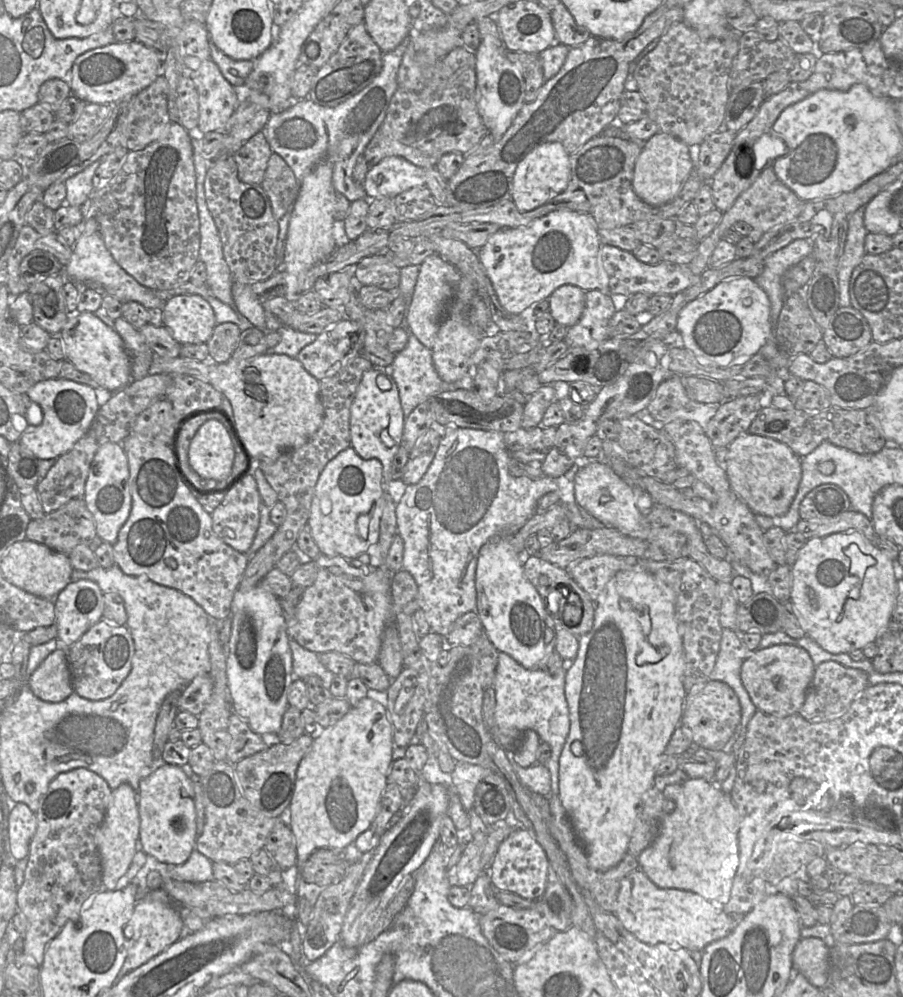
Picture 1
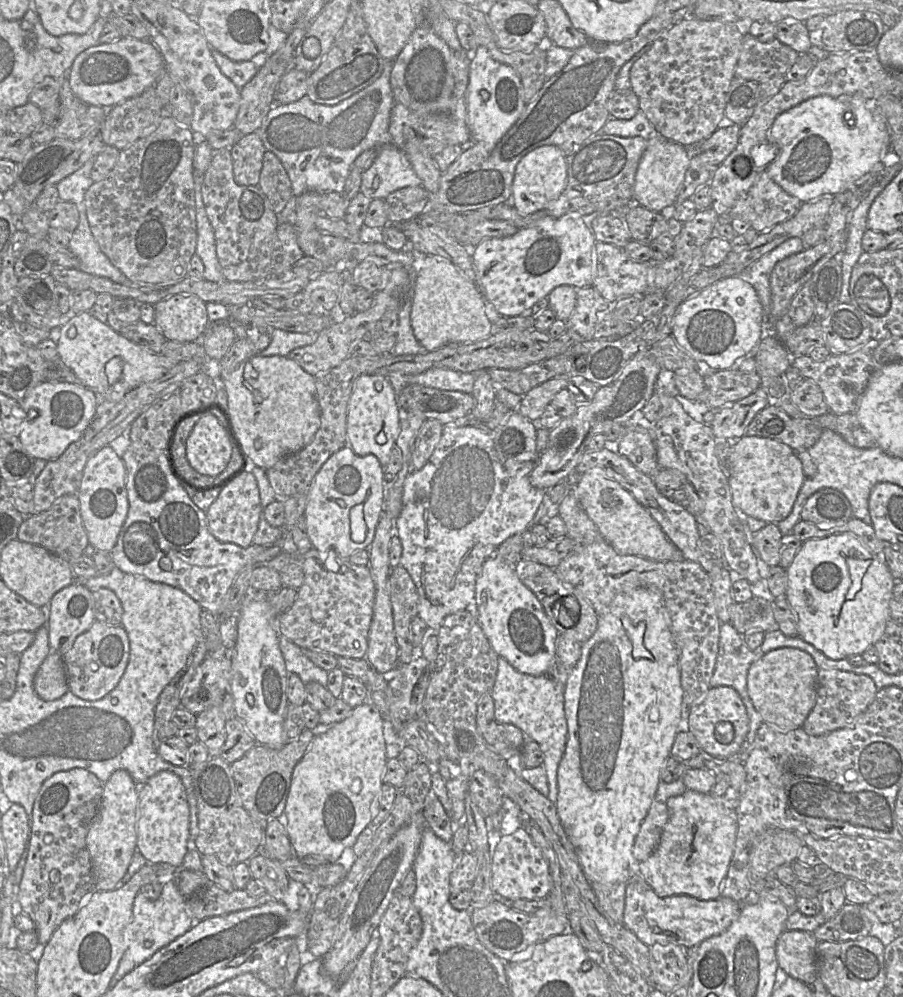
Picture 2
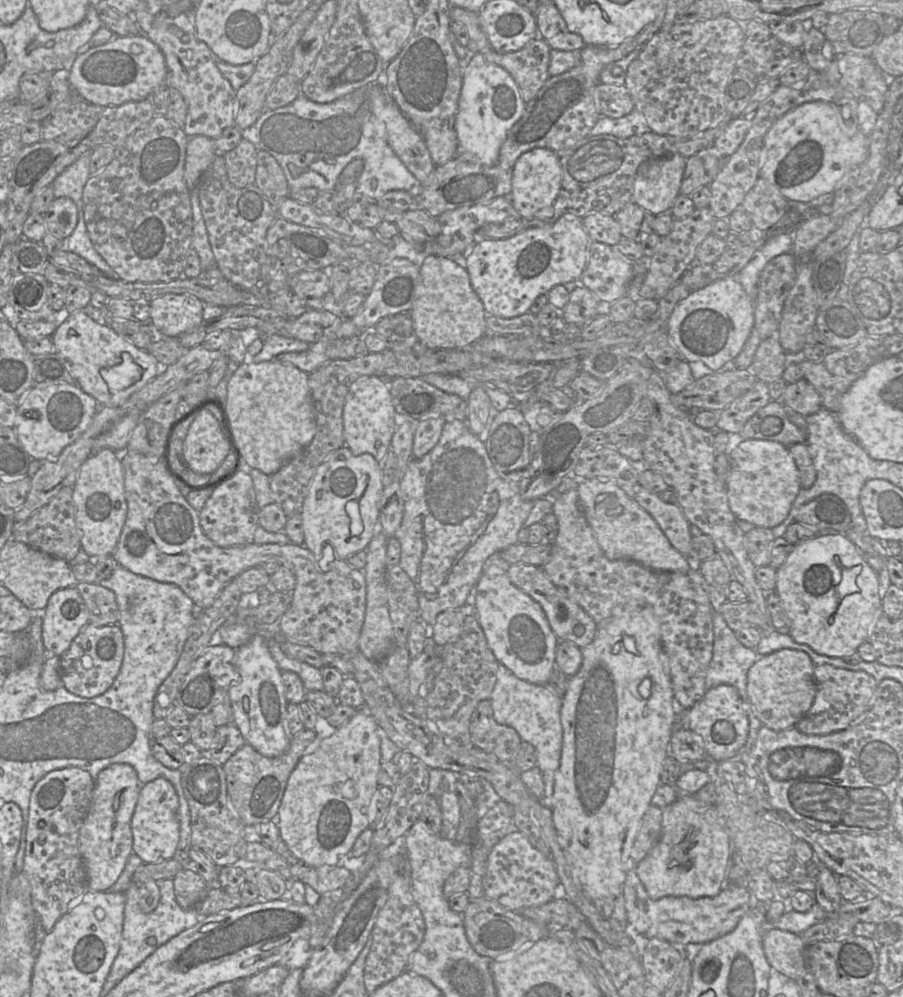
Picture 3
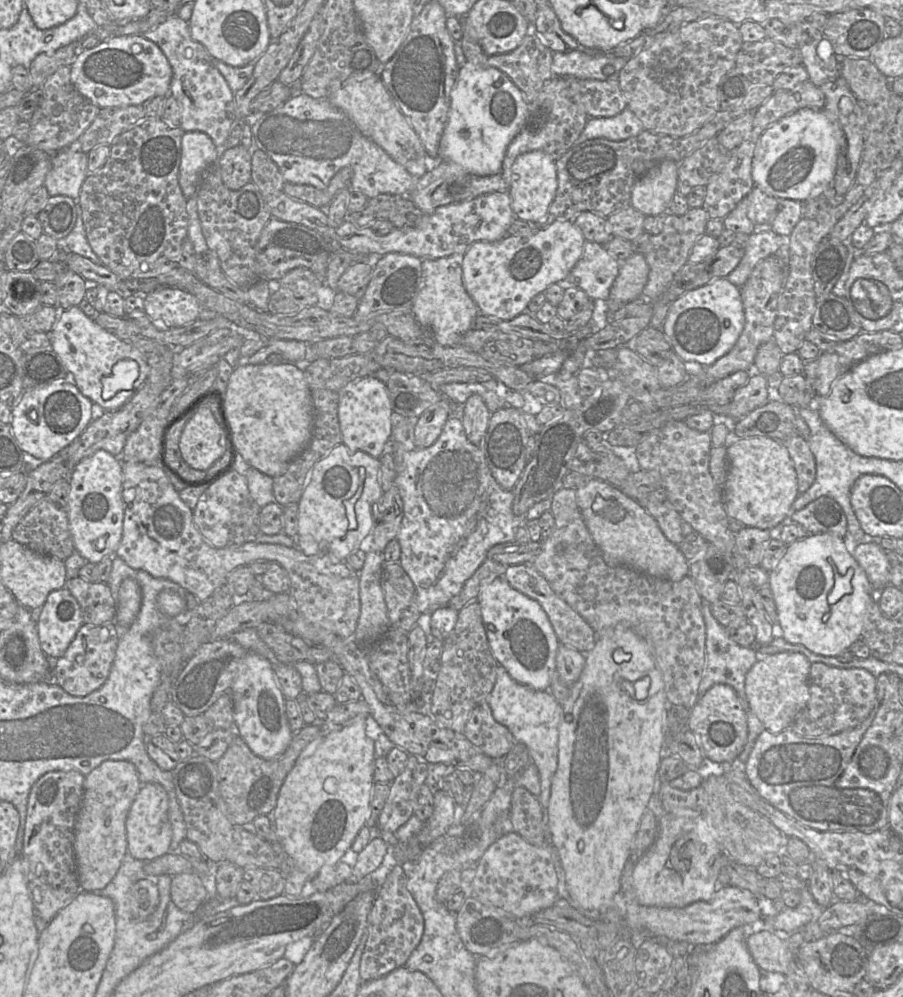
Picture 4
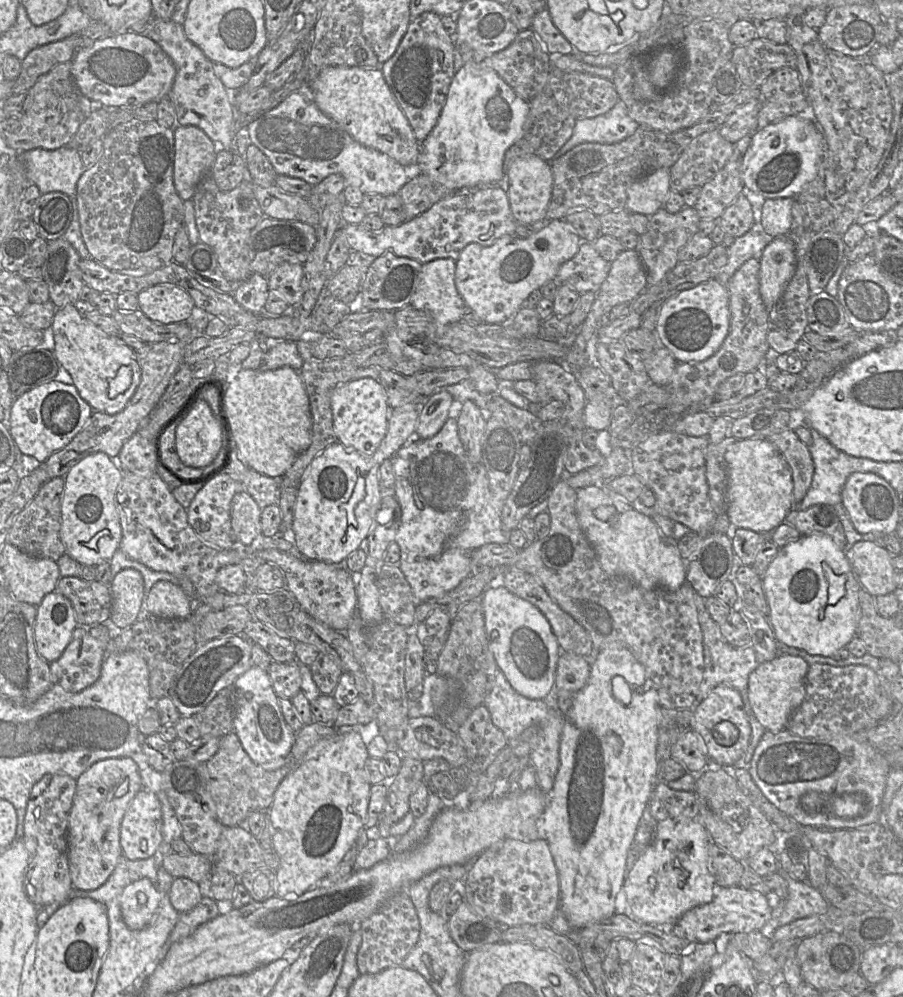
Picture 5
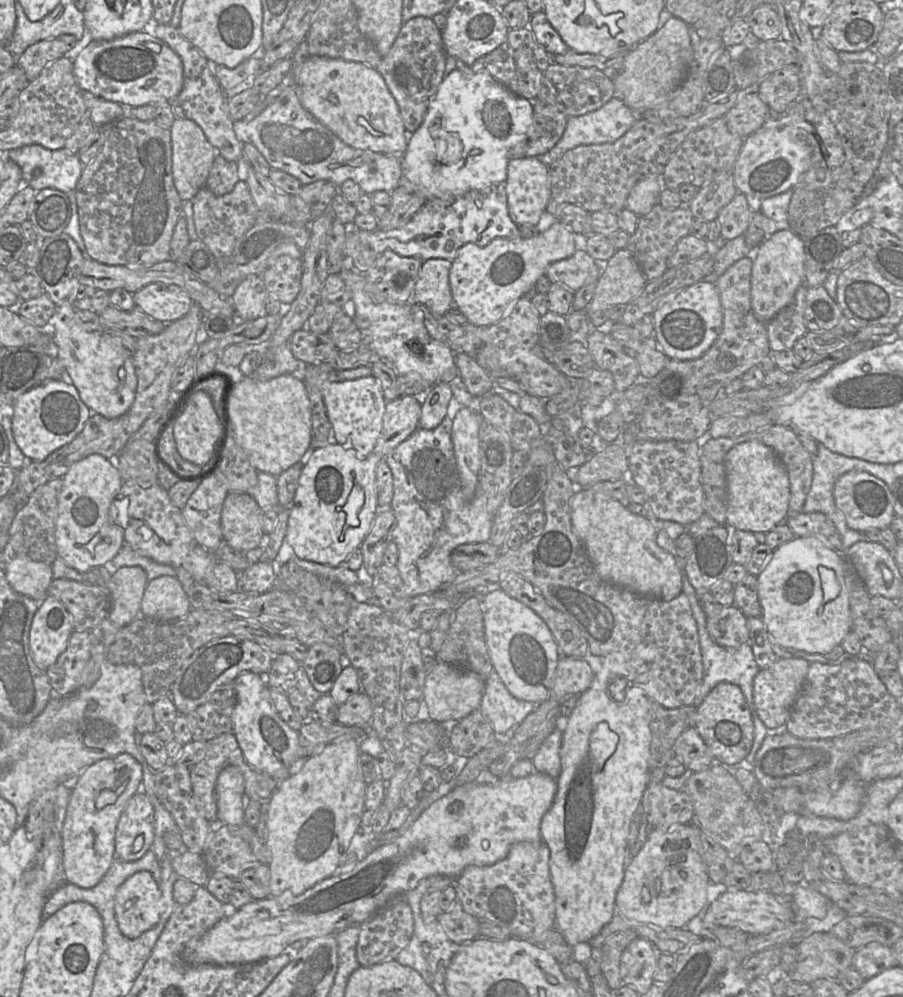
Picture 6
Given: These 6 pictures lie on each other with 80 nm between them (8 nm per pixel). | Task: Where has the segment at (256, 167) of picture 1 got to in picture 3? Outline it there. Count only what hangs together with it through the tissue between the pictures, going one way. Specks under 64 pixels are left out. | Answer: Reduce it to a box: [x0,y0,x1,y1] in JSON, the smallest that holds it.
[223,137,257,188]

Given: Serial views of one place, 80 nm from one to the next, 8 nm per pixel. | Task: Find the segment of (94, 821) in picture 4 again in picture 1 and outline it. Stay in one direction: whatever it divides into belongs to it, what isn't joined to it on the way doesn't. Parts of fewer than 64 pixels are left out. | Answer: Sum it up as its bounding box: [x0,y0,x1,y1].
[94,783,139,890]

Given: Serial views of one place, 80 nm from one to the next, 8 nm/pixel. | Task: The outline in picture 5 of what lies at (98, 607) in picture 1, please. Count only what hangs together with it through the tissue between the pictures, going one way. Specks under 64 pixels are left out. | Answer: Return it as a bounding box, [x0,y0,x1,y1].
[34,592,77,663]

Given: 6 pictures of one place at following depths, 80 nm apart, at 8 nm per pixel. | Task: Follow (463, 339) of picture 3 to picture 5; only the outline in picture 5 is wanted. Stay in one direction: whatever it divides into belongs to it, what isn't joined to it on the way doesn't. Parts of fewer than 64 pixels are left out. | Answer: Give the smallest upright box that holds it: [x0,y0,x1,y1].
[410,258,467,325]

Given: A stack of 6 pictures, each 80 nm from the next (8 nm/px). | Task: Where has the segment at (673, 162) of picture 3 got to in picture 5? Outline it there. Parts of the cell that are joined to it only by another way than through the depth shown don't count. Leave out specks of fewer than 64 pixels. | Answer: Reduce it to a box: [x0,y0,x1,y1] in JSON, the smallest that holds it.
[626,168,670,216]

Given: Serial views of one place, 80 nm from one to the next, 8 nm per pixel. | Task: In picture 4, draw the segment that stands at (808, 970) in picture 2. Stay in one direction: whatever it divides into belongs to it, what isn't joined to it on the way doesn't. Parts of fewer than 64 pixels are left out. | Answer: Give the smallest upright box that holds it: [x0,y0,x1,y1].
[747,930,796,977]

